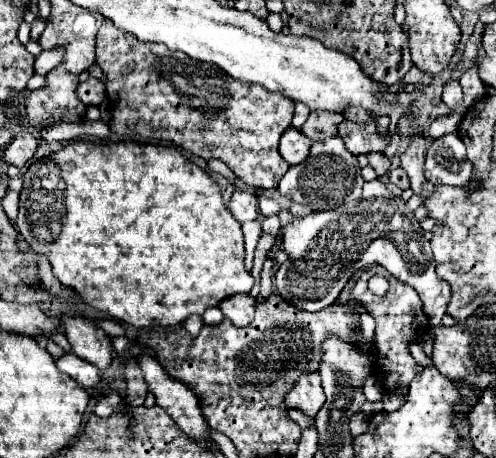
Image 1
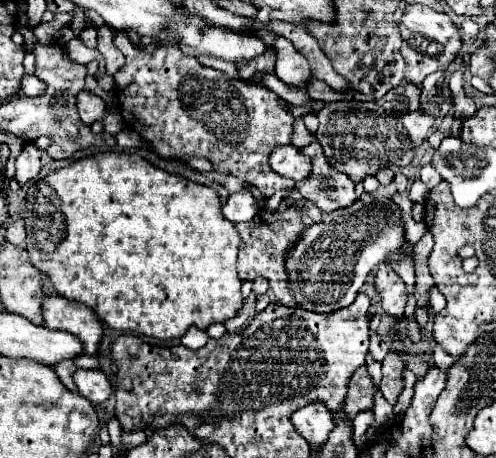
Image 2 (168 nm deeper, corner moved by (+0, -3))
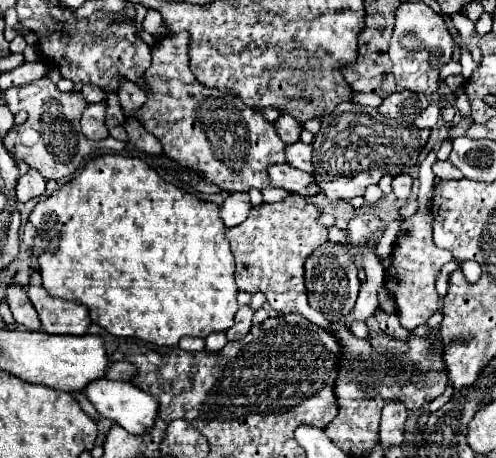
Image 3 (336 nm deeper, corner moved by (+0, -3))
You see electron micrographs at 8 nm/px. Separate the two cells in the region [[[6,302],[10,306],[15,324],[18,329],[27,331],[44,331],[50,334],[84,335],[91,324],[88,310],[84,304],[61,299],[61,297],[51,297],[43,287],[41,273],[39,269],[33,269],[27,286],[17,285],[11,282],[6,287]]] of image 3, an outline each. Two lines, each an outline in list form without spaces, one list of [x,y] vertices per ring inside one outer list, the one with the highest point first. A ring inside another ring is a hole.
[[[33,269],[27,285],[27,295],[41,322],[41,331],[50,334],[84,335],[91,324],[84,304],[51,297],[43,287],[39,269]]]
[[[11,282],[6,287],[6,302],[10,306],[15,324],[18,329],[27,331],[40,331],[41,322],[39,319],[38,312],[32,306],[32,303],[27,295],[27,286],[17,285]]]

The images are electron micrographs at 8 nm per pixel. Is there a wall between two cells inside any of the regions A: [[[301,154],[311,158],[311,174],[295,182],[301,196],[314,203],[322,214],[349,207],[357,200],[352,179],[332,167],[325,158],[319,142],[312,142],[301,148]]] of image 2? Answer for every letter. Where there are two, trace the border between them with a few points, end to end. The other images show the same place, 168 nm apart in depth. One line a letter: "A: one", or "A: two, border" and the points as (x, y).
A: one

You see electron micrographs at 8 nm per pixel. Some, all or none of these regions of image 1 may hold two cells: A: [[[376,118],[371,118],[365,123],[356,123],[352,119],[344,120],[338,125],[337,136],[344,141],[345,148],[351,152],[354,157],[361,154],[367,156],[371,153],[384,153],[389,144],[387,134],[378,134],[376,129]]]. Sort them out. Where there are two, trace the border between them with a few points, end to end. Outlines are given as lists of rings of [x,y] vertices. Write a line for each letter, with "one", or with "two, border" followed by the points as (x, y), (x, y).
A: one

